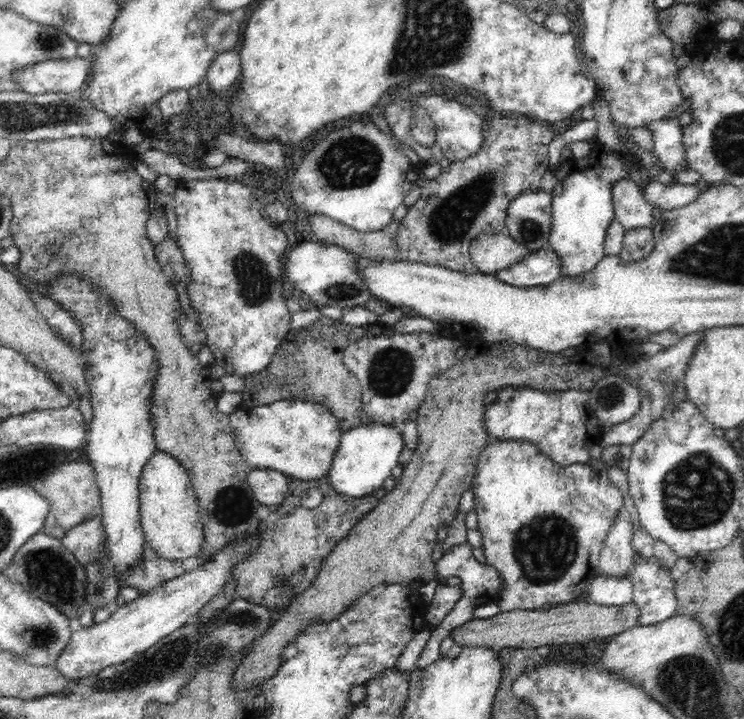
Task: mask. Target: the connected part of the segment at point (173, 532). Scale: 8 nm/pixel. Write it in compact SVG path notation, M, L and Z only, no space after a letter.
M154 451L142 469L139 501L141 527L148 546L170 560L197 557L203 543L203 522L190 475L178 460L164 451Z

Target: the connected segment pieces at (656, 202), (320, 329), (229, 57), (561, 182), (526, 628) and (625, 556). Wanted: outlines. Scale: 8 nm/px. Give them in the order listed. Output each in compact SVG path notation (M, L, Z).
M650 182L642 188L643 196L650 205L658 206L663 211L680 209L686 204L698 199L701 191L695 186L696 184L662 184L660 182Z
M320 317L303 329L290 331L285 339L278 345L272 360L266 368L246 376L246 388L242 390L243 408L254 408L254 405L272 404L280 400L303 400L324 405L340 421L341 429L348 431L370 422L361 401L362 386L356 375L344 365L343 352L355 340L364 336L369 326L350 326L341 319L334 320L329 317Z
M238 51L222 52L214 58L205 76L208 80L212 96L224 96L226 90L232 90L242 74L242 67Z
M598 141L591 142L589 156L560 162L554 165L553 171L557 186L551 193L553 222L548 245L560 257L560 276L578 276L594 268L604 258L606 234L615 220L613 187L620 180L631 181L631 174L621 162L607 159Z
M583 598L546 610L515 610L500 612L487 619L472 618L466 624L462 624L462 627L456 628L449 636L462 648L482 646L497 651L504 648L537 649L541 646L560 644L568 644L568 646L590 644L590 642L600 642L602 638L608 640L634 628L638 625L638 618L640 618L638 608L639 606L633 602L620 606L600 606L589 603Z
M620 508L610 532L606 534L597 573L624 578L631 572L635 554L631 544L632 527L628 511Z

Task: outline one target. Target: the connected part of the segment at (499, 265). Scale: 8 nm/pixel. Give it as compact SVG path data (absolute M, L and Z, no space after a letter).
M480 234L470 243L471 261L484 274L493 274L526 258L530 251L509 234Z

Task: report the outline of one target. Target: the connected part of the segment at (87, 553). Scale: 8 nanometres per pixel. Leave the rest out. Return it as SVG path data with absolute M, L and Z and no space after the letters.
M100 516L74 526L64 535L64 538L61 538L61 541L83 565L92 560L106 558L106 553L104 553L106 531L104 531Z

